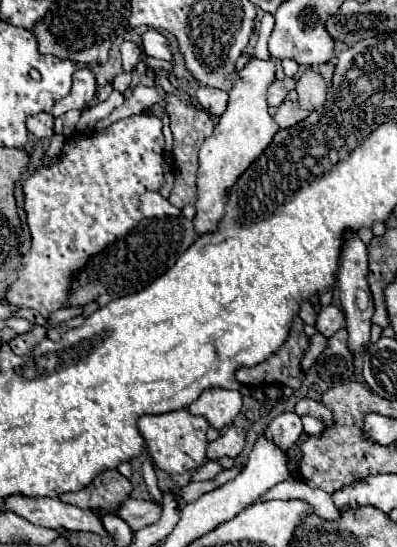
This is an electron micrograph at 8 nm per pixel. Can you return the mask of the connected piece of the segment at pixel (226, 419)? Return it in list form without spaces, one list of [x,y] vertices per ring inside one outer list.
[[[206,389],[202,395],[188,407],[192,415],[204,415],[214,429],[228,427],[234,417],[242,409],[242,395],[240,391],[228,391],[228,389]]]

